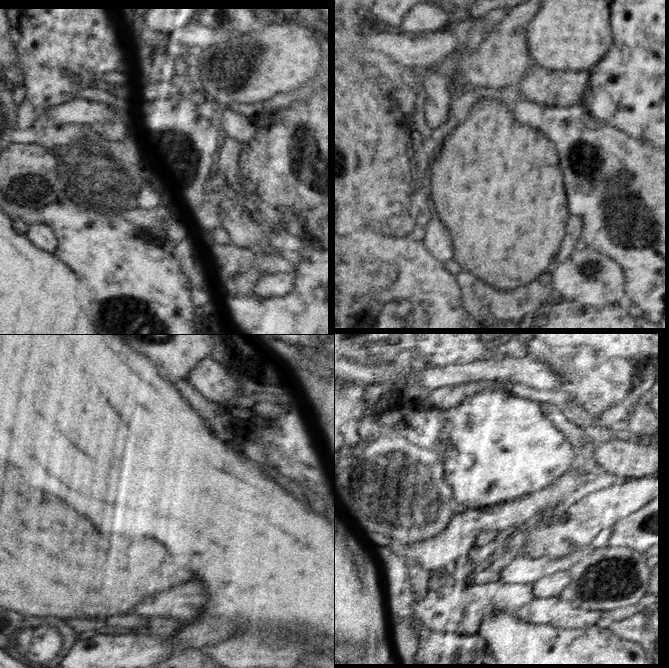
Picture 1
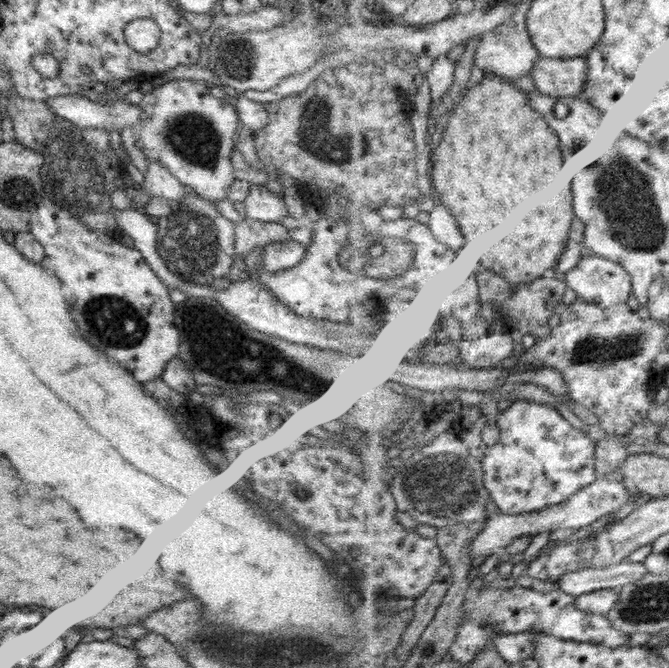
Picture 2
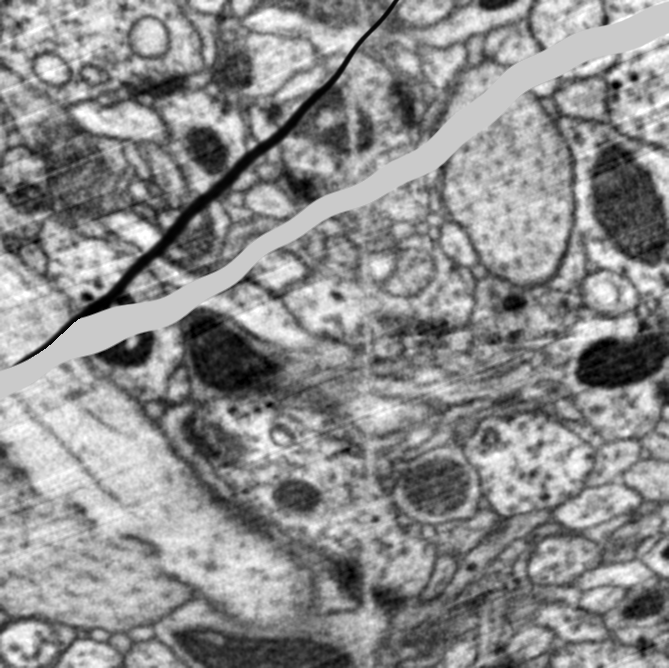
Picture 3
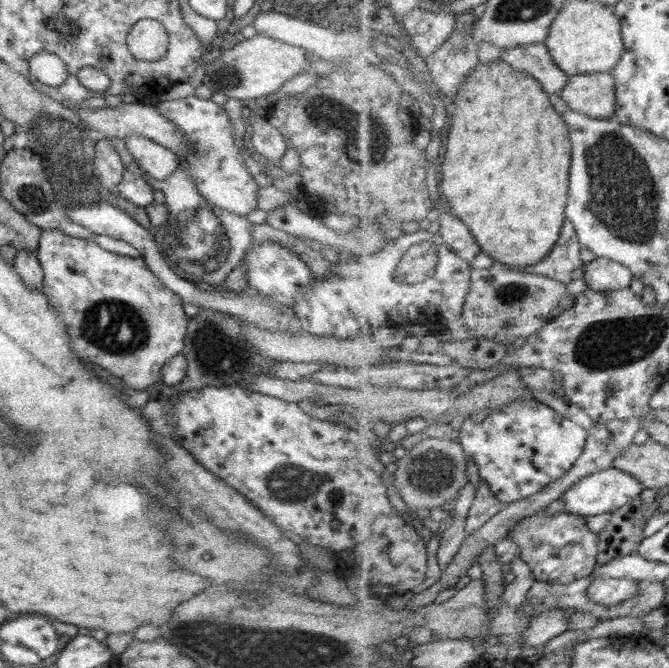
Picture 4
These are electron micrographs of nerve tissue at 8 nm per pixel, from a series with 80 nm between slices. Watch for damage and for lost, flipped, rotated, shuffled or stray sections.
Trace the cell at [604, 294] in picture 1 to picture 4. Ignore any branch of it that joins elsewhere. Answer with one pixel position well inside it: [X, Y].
[602, 275]

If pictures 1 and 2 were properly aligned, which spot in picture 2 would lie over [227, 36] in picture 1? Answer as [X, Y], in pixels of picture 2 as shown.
[243, 25]

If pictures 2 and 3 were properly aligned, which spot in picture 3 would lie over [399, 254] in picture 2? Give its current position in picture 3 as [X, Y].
[408, 269]

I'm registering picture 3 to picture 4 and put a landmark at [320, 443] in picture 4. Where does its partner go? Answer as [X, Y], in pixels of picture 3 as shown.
[325, 455]

